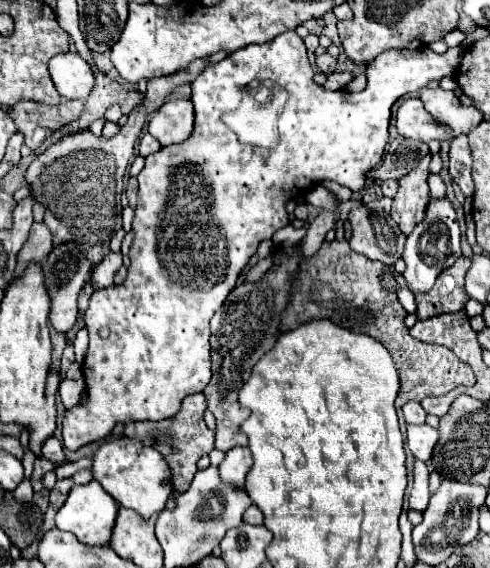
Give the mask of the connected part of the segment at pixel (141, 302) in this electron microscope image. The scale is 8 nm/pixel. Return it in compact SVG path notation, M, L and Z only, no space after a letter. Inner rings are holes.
M286 31L264 45L238 49L230 57L208 65L192 83L192 103L196 109L192 135L180 145L162 147L158 153L148 155L146 165L138 175L140 193L136 217L132 221L136 237L128 253L132 263L128 267L126 281L122 285L98 289L90 297L90 307L84 315L86 329L90 333L90 347L82 365L88 397L64 413L64 447L78 451L88 443L108 437L118 423L170 419L180 411L184 397L202 393L212 377L208 343L210 319L234 289L240 271L256 253L258 243L270 239L278 229L288 225L284 209L286 201L306 195L324 179L338 181L354 193L362 191L366 173L372 171L384 155L390 109L396 99L406 93L420 91L430 81L454 75L462 63L462 55L462 47L452 47L444 55L438 55L428 47L418 51L384 51L370 63L366 89L360 93L326 91L316 85L306 45L294 31ZM250 81L276 83L286 91L286 103L282 103L282 113L278 115L278 143L270 149L238 143L238 135L222 123L222 115L226 111L236 111L240 107L242 91L250 87ZM290 101L294 101L294 107L286 109ZM102 327L110 331L106 339L98 335Z

